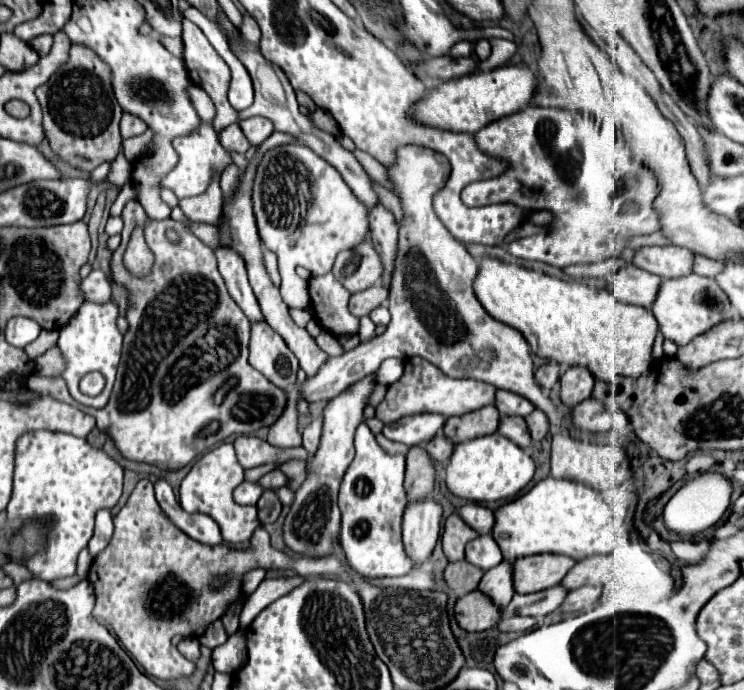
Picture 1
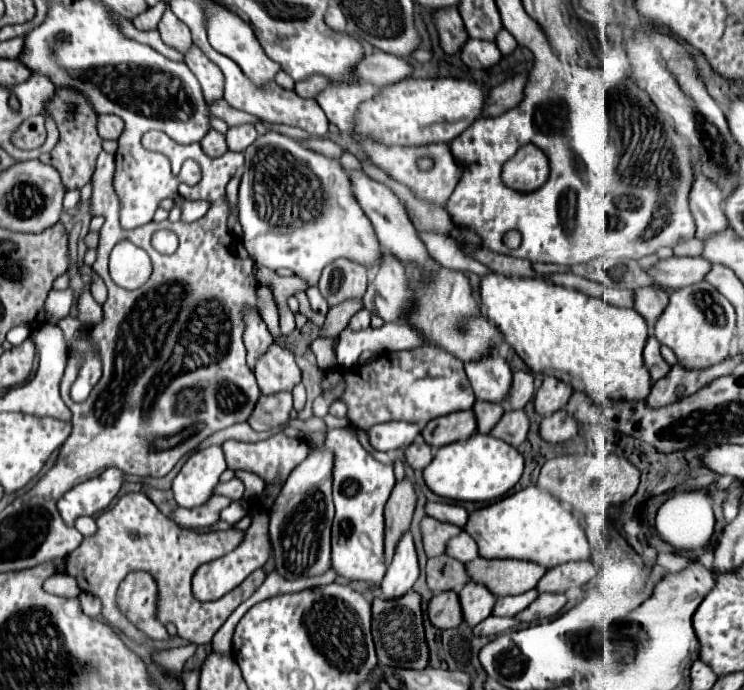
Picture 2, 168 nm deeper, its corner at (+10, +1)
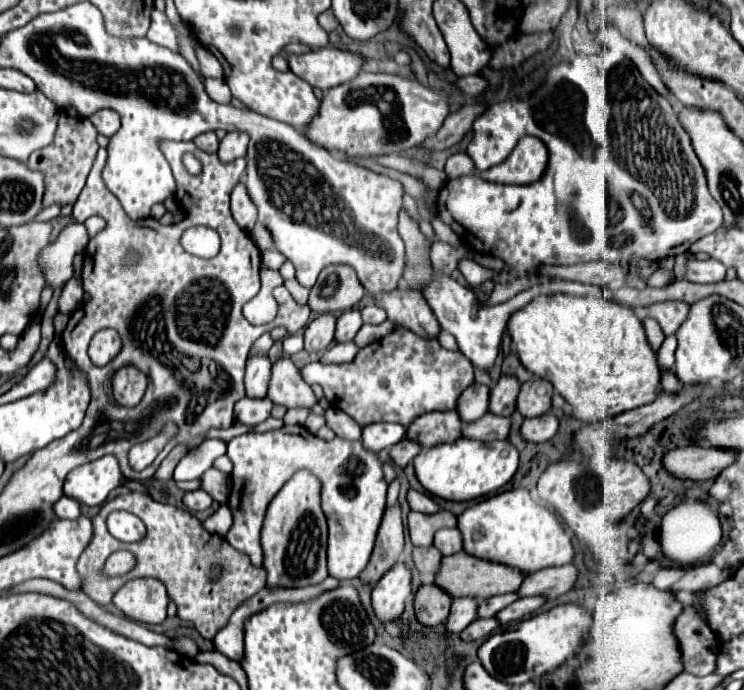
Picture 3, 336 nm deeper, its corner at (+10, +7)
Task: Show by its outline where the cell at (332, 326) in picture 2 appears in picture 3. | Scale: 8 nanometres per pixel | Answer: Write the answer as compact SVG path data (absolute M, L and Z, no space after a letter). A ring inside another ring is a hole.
M326 313L316 317L304 331L304 351L308 353L322 353L334 341L334 325L336 317Z

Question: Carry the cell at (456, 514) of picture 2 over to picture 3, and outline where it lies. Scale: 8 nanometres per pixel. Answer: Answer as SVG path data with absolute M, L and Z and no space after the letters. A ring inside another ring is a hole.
M408 489L408 505L412 511L420 511L420 513L436 513L440 511L440 507L424 493L418 493L414 489Z

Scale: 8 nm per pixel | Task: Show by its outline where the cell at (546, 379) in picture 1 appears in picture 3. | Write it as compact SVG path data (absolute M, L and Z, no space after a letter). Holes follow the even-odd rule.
M500 377L500 381L490 391L490 413L510 417L516 411L518 391L520 383L516 377Z

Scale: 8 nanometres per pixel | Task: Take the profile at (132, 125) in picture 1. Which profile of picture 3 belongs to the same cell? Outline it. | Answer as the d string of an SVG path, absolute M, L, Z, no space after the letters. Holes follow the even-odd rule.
M102 109L94 115L90 115L88 119L98 129L98 133L106 135L106 137L112 137L120 129L120 117L118 117L118 113L114 113L110 109Z

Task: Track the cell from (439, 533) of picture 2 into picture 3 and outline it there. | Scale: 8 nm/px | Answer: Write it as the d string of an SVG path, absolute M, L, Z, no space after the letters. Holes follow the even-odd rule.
M410 511L408 513L408 531L412 545L428 547L432 545L434 533L442 527L456 527L456 517L450 511L438 511L432 515Z

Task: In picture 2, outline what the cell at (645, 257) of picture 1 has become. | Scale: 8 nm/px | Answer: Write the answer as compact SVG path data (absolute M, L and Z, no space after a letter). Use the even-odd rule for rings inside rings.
M670 257L660 259L654 267L646 269L646 273L666 285L666 287L686 287L692 283L698 283L704 279L704 275L710 271L710 263L702 257Z

